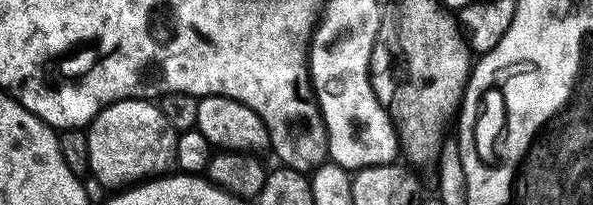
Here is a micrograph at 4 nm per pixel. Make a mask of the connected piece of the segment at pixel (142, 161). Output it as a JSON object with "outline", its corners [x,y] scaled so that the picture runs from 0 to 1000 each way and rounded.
{"outline":[[[204,483],[201,502],[185,502],[172,546],[152,595],[145,639],[148,688],[148,766],[152,771],[150,849],[172,912],[202,922],[211,902],[231,883],[243,883],[251,863],[268,859],[295,810],[293,688],[297,644],[283,590],[283,571],[272,541],[265,498],[251,483]]]}

